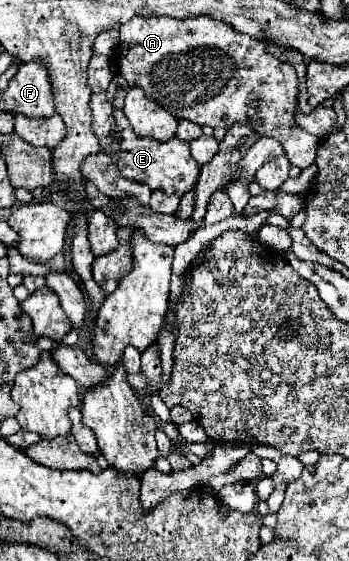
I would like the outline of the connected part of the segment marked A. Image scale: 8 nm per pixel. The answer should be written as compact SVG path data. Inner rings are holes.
M134 17L120 29L120 43L114 53L116 71L126 79L128 87L140 87L148 99L170 111L176 119L188 119L198 125L230 129L234 123L250 125L258 137L276 139L292 165L306 169L316 159L318 137L302 131L296 123L296 95L298 79L290 63L282 63L266 51L266 43L256 37L230 31L226 23L214 23L214 19L142 19ZM254 101L264 103L264 119L258 119Z

